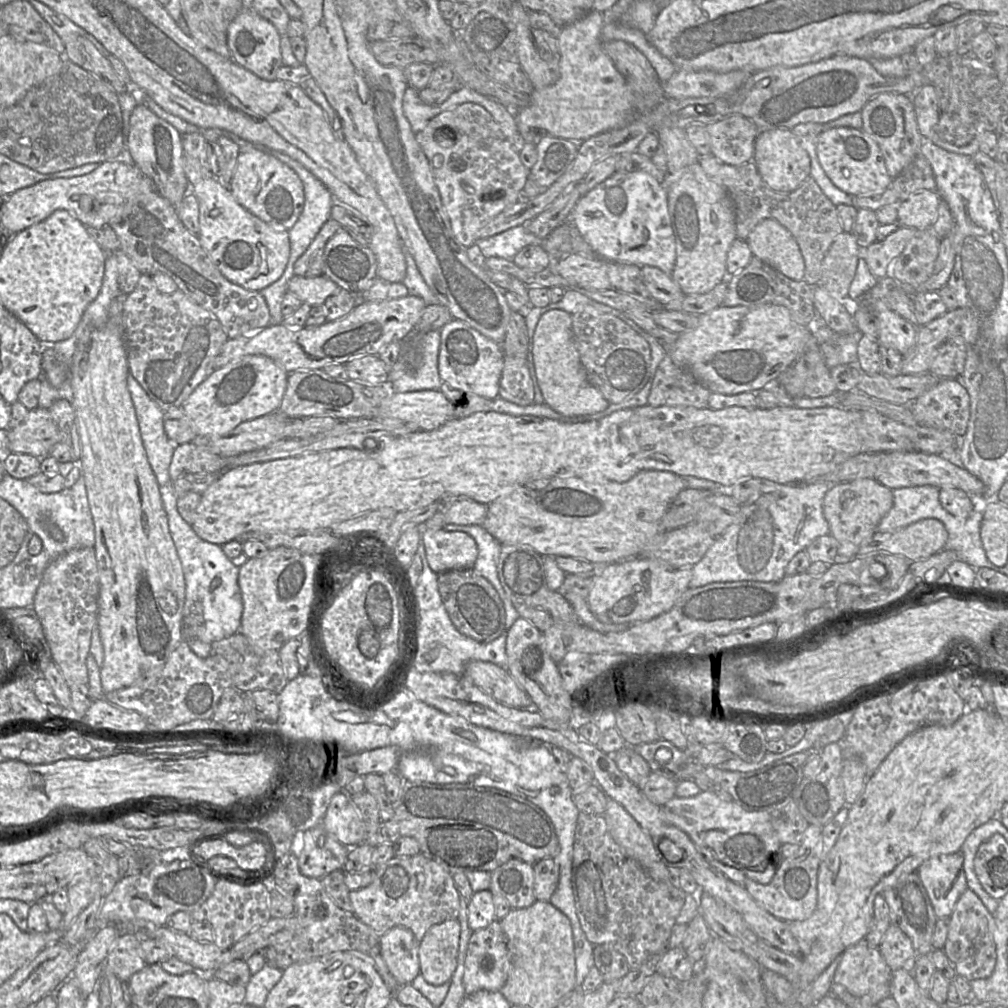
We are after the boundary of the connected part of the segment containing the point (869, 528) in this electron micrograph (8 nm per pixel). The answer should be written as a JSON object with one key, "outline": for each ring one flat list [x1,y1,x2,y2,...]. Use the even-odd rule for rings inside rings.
{"outline":[[862,478,832,484,823,500,823,513,830,534,837,540,838,561,849,561,859,553,859,546,877,531,880,520,893,505,893,491,876,479]]}

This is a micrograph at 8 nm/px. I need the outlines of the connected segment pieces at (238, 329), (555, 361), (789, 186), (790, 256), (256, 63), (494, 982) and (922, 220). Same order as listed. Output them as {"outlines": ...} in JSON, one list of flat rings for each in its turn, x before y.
{"outlines":[[[155,189,147,194,136,194,134,205,128,204,121,216,115,216,109,224,116,233,120,249,130,258,142,273,154,275,163,273,170,276,186,296,195,304,212,312,229,338,235,338,256,329,270,325,270,312,264,297,258,291,245,289,230,282,211,261,202,247,197,234,190,232,180,221,175,207]],[[563,310,544,313,534,330,531,354,545,404,566,417,579,417,606,410,610,403,587,380,573,339,571,314]],[[789,129,760,131,755,140,752,161,763,181,775,192,792,192,810,177,809,155]],[[774,219,756,225,746,242,753,256,792,280,803,280,805,263,792,234]],[[248,6,232,20,227,28,229,57,238,65,261,79,276,80,276,73,283,65,280,41,281,35,272,23,263,19]],[[499,920,493,921,488,927,473,931,469,939,463,973,463,988,467,996,479,990,500,991,507,980,510,963,507,938]],[[921,190,897,205,897,223,904,227,925,230,934,225,938,219,941,197,936,190]]]}

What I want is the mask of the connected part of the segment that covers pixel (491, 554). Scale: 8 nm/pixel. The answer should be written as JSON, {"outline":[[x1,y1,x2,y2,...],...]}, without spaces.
{"outline":[[445,524,442,528,448,532,464,532,476,542,478,556,472,570,487,579,495,588,501,589,497,564,502,544,498,542,482,525]]}

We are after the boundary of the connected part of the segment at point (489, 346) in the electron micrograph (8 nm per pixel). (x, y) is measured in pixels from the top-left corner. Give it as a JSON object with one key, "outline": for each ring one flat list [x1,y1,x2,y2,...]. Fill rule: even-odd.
{"outline":[[451,320,439,333,438,372,442,382,463,393,475,394,486,399,498,398,503,369,500,345,460,320]]}

